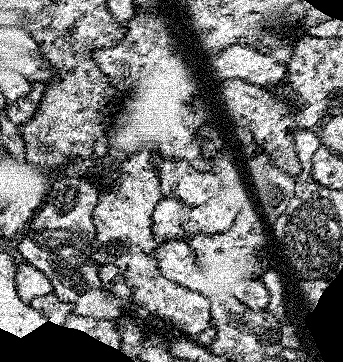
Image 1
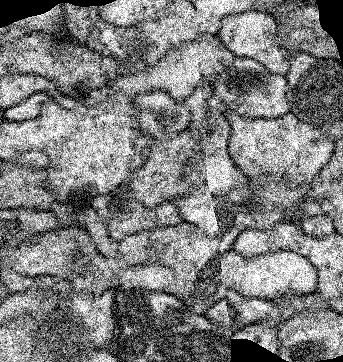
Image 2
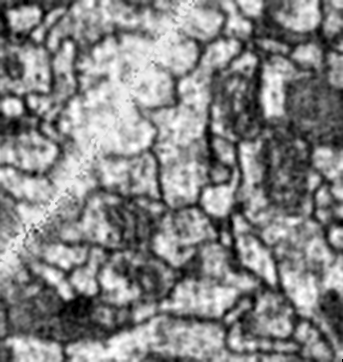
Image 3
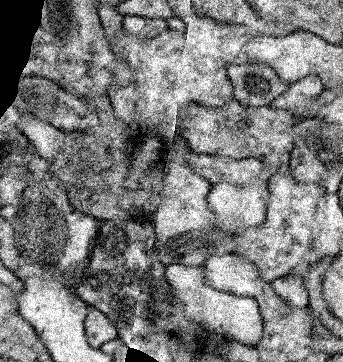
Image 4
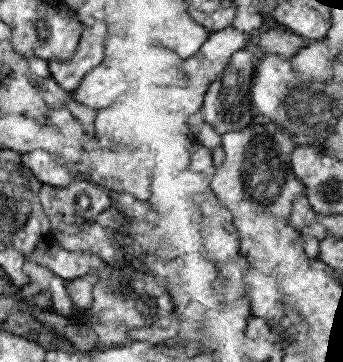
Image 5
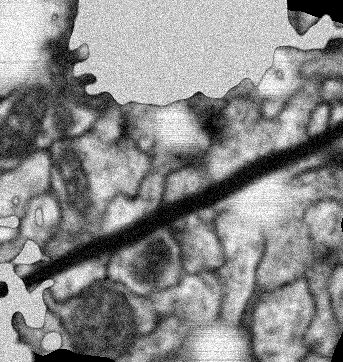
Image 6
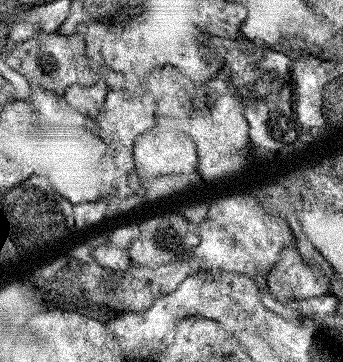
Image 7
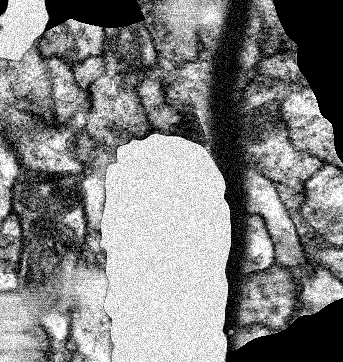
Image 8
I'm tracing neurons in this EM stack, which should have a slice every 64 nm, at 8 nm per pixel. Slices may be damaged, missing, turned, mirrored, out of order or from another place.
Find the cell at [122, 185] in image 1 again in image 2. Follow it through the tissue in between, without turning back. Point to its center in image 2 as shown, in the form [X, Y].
[204, 270]

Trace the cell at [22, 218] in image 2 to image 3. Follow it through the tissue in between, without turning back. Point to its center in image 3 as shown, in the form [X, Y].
[339, 235]

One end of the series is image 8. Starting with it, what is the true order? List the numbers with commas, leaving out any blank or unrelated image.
8, 2, 6, 4, 1, 7, 3, 5

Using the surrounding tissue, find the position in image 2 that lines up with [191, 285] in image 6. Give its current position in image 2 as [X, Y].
[242, 47]

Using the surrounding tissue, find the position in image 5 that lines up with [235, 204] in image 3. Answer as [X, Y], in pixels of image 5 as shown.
[211, 193]

